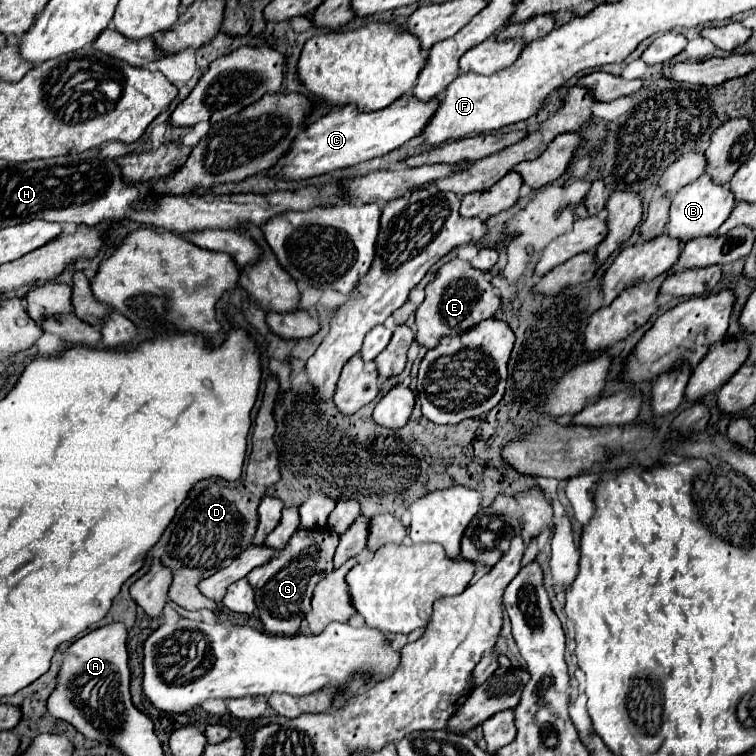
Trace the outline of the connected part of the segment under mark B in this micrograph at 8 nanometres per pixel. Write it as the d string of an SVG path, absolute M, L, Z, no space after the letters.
M707 174L699 176L699 180L687 184L687 188L681 188L673 200L671 200L671 210L669 210L669 222L665 234L669 238L679 240L681 244L693 240L693 238L703 238L711 236L717 232L717 228L727 220L735 206L735 200L729 194L727 186L717 186Z

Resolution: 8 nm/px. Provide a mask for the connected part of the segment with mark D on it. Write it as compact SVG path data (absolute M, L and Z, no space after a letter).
M271 374L265 382L265 396L261 410L257 414L257 424L253 430L253 448L251 456L245 468L245 476L237 482L227 480L201 480L189 498L185 500L185 506L179 510L171 524L171 536L165 548L165 554L161 556L161 562L173 570L173 582L169 588L169 598L177 602L185 610L219 610L219 606L205 598L197 584L203 578L213 576L221 568L229 566L243 550L251 546L251 540L255 536L259 514L257 506L265 492L279 482L279 470L277 470L277 448L273 442L275 434L275 420L273 420L273 404L275 396L279 394L279 376Z

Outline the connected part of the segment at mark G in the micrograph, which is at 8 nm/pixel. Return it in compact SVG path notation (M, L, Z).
M295 532L287 548L277 552L267 564L247 574L255 590L255 604L259 618L271 634L297 634L303 616L309 612L309 602L315 586L321 582L323 572L333 570L333 554L339 538L331 532Z

